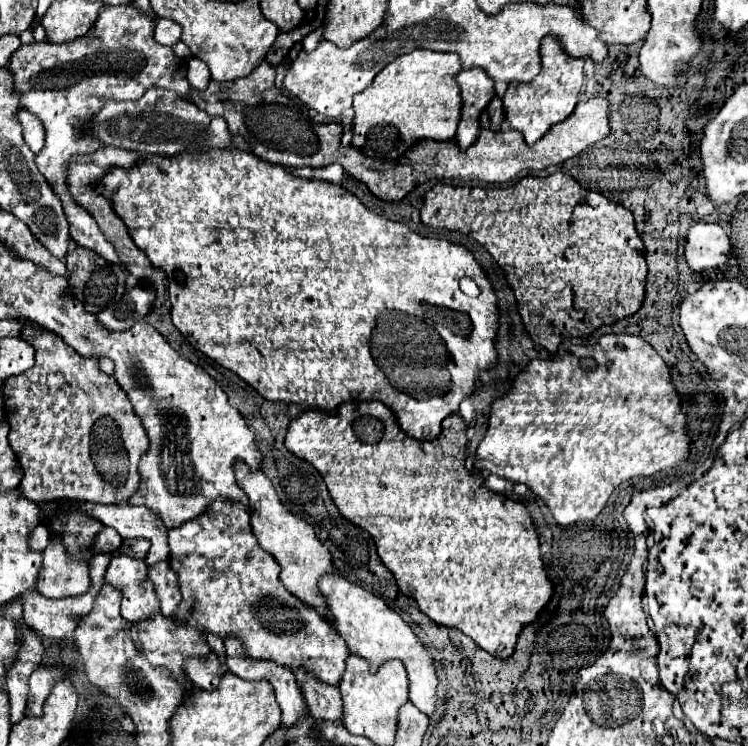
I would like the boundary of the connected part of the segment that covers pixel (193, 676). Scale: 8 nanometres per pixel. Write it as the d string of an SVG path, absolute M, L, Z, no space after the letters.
M212 651L210 655L206 655L206 659L186 659L186 675L190 677L190 681L204 689L204 691L212 691L214 687L218 687L224 669L222 669L222 659Z

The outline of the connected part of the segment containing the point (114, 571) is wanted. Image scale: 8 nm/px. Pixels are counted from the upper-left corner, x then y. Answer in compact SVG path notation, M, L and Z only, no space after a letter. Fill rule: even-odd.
M114 555L110 561L110 567L106 571L106 581L114 587L122 587L122 617L128 621L140 621L146 619L146 615L154 615L154 611L160 611L160 601L154 591L152 581L148 579L148 565L142 559L128 557L128 555Z

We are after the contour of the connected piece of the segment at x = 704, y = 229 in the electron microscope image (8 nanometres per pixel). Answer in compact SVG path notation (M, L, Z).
M694 223L686 233L684 259L694 273L724 265L732 253L730 237L716 223Z

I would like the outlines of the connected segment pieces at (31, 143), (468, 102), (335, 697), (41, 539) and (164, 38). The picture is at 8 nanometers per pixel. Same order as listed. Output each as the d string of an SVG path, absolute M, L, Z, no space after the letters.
M20 109L18 111L18 123L22 123L24 139L26 139L28 147L34 153L38 153L44 147L44 125L42 125L42 121L34 113Z
M472 67L462 69L456 75L456 83L460 87L462 97L462 115L456 141L460 147L470 147L480 131L480 113L494 97L494 81L480 67Z
M292 669L292 671L294 677L298 679L298 685L302 687L302 695L306 695L306 705L310 707L310 713L314 717L338 723L342 717L342 697L338 687L322 683L306 669Z
M40 523L34 531L30 531L30 549L44 551L46 545L48 545L48 527Z
M156 19L156 39L162 43L162 45L176 45L180 41L180 27L172 21L172 19Z

